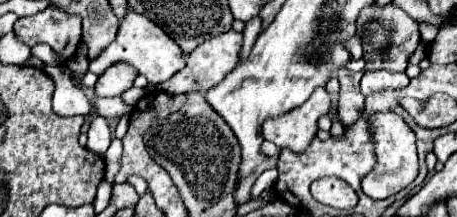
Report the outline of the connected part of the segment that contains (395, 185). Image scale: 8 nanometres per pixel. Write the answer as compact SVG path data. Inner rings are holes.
M376 113L368 117L368 129L374 141L376 167L362 179L362 191L368 193L368 197L372 199L386 199L390 195L396 195L400 189L404 189L416 179L418 157L416 157L414 131L396 113Z

